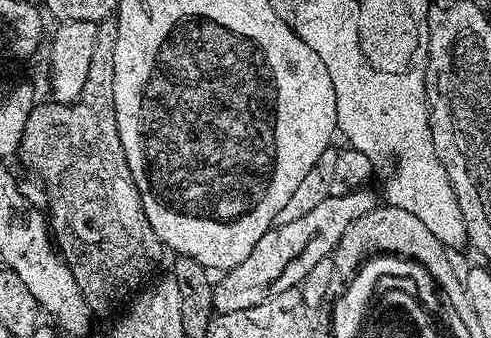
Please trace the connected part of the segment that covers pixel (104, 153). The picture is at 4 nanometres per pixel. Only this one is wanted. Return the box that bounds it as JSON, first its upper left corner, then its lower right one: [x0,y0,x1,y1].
[18,20,166,315]

